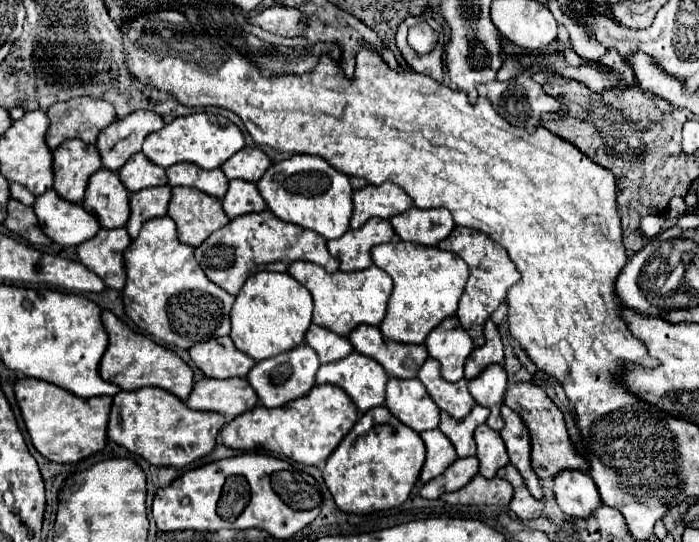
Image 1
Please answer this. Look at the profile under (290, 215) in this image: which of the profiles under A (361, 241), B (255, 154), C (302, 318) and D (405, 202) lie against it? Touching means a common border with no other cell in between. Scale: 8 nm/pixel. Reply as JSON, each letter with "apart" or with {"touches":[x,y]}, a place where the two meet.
{"A":{"touches":[340,235]},"B":{"touches":[264,173]},"C":"apart","D":{"touches":[352,209]}}

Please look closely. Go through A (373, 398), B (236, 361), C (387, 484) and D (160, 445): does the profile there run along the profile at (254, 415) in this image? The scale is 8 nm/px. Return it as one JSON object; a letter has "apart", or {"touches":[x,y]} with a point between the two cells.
{"A":{"touches":[344,392]},"B":"apart","C":{"touches":[341,440]},"D":{"touches":[221,430]}}

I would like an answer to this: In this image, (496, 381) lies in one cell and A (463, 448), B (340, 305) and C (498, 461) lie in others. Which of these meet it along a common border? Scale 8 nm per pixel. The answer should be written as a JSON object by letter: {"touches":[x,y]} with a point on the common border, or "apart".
{"A":{"touches":[486,408]},"B":"apart","C":{"touches":[492,428]}}

